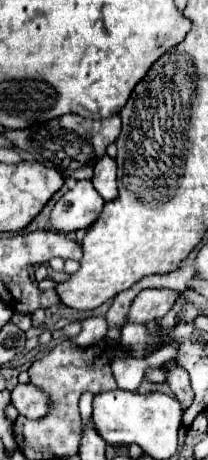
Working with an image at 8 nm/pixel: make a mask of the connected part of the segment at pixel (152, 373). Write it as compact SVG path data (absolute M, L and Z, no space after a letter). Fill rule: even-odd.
M148 368L144 372L144 378L148 382L158 382L158 384L164 384L166 376L168 376L168 368Z

